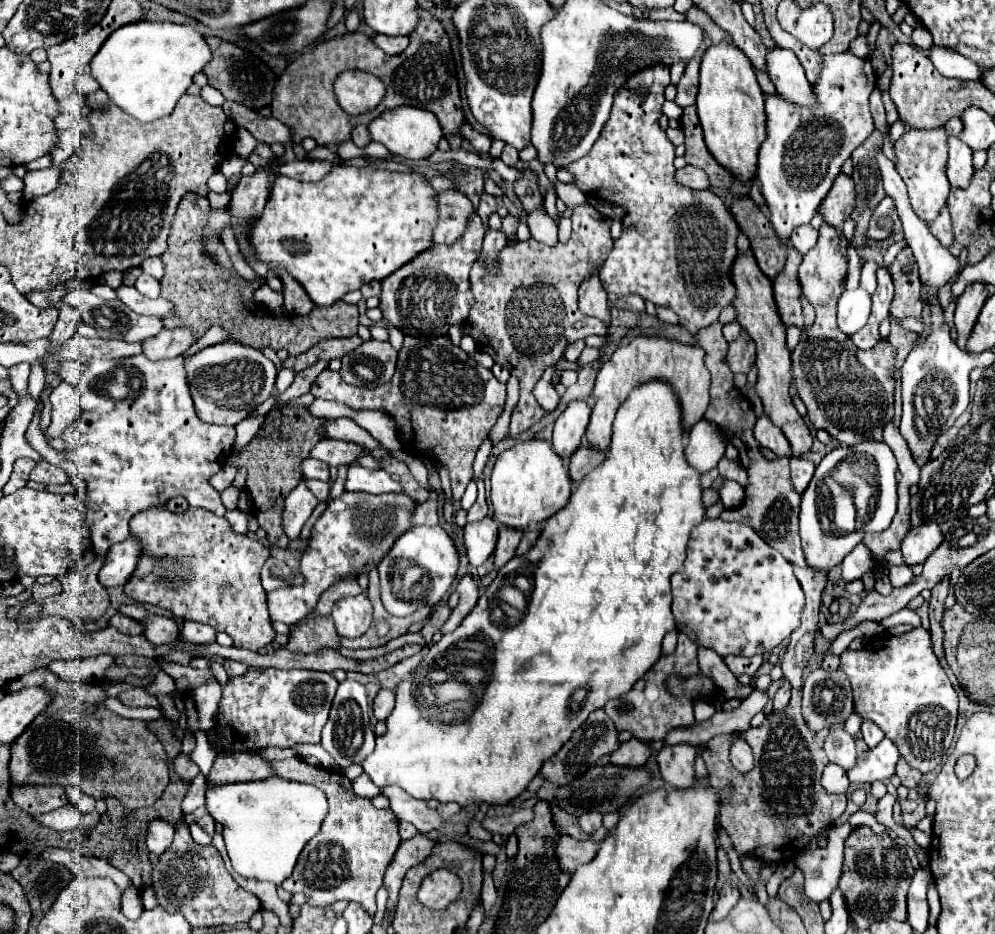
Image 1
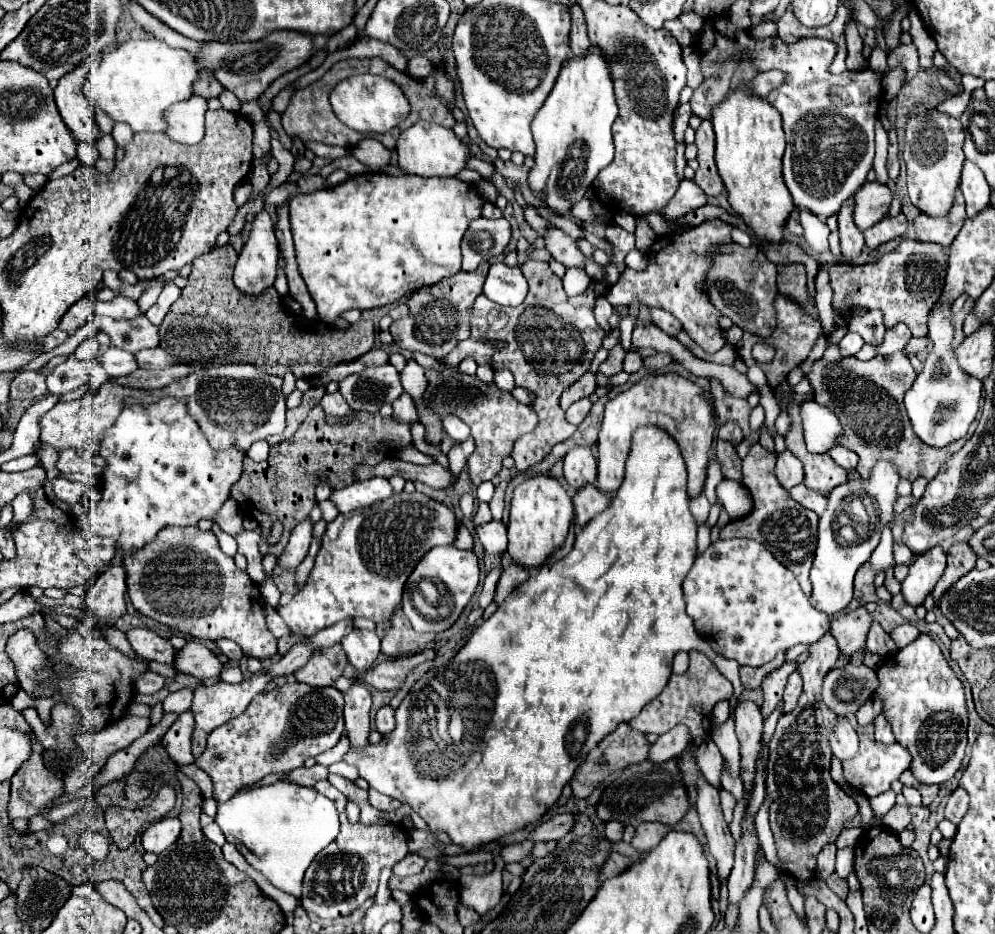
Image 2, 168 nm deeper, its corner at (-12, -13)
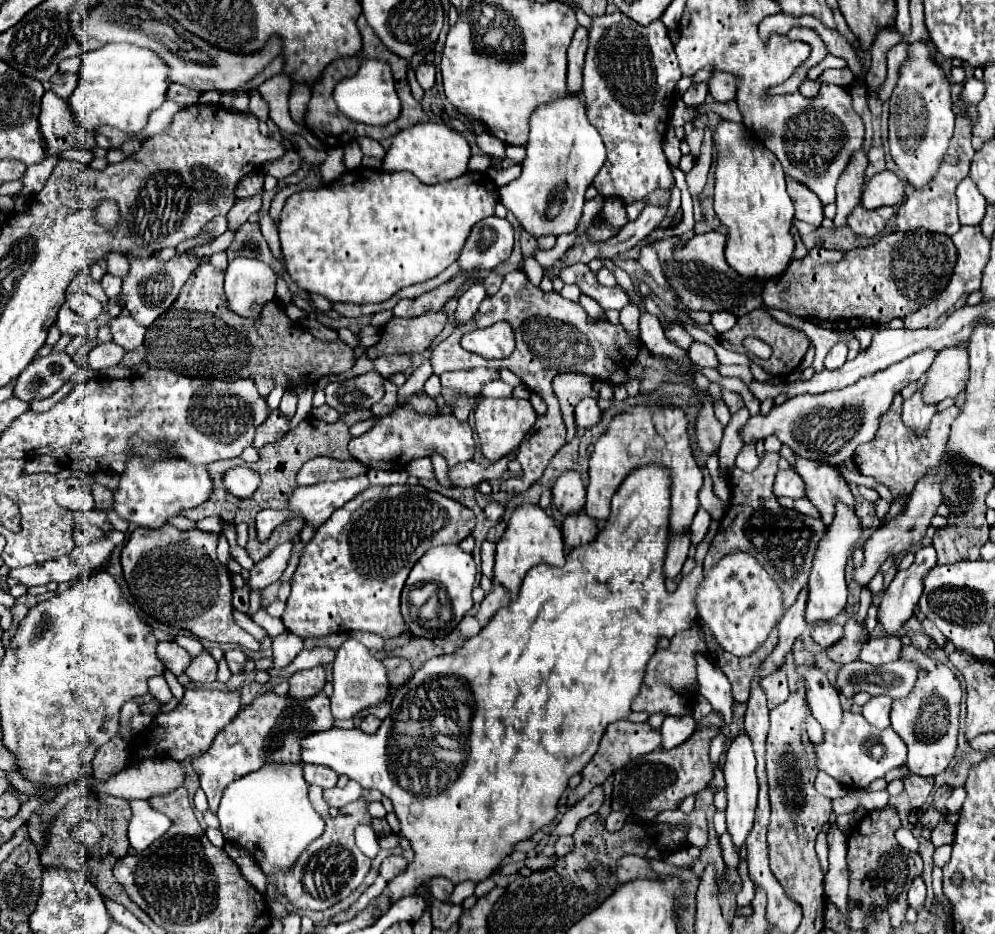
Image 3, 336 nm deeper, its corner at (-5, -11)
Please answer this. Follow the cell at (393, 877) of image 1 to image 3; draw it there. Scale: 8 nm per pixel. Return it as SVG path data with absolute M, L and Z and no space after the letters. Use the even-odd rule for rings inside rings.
M388 856L380 864L380 876L384 876L386 880L392 880L400 872L404 872L404 868L406 868L406 860L402 856Z

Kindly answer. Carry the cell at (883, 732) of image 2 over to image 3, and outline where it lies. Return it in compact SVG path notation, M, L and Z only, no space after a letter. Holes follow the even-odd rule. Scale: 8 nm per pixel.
M874 696L862 706L864 718L876 726L876 728L888 728L890 726L890 708L892 708L892 698L890 696Z

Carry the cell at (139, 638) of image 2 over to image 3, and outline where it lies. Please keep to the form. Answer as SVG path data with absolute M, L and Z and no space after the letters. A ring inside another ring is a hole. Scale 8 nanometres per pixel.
M158 642L158 658L170 672L178 676L186 670L186 666L190 666L192 656L176 642Z

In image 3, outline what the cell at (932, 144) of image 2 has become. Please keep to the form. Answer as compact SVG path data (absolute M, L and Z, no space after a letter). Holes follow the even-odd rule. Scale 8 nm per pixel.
M912 42L908 46L908 56L900 66L900 78L888 104L890 156L904 172L904 178L914 188L922 188L930 182L930 178L934 178L954 130L950 80L942 66L932 58L930 46L926 42Z

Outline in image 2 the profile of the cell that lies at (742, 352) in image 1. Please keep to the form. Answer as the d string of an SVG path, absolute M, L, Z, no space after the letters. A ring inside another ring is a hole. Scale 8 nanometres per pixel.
M779 294L777 300L775 300L775 308L777 308L777 330L775 330L773 336L769 336L769 338L757 338L757 336L745 332L743 338L741 338L741 342L735 346L737 354L743 358L743 362L745 362L747 366L753 364L751 348L753 348L757 342L763 342L763 344L775 348L775 358L773 358L773 362L765 364L765 374L767 374L767 382L769 382L771 388L775 388L777 384L781 384L781 380L785 380L785 376L787 376L797 364L801 364L801 362L807 358L809 350L813 348L813 344L815 344L815 340L817 340L817 336L819 336L819 332L821 332L819 320L813 320L813 318L805 312L805 308L801 308L801 304L797 304L795 300L789 300L787 296L781 296L781 294Z

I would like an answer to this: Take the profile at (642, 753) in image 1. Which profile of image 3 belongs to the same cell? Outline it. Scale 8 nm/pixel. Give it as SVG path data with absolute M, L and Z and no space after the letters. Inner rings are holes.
M688 714L686 718L674 718L674 716L668 716L662 724L662 746L664 748L674 748L682 742L686 742L692 732L696 730L696 718L694 714Z

